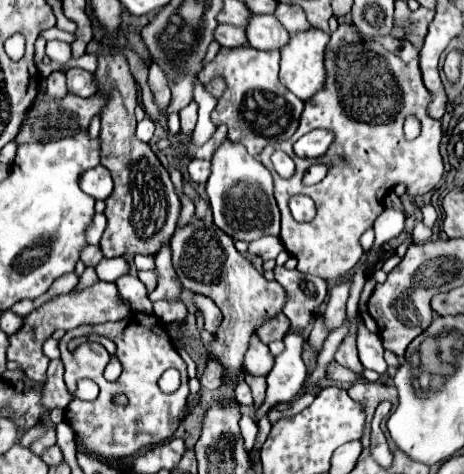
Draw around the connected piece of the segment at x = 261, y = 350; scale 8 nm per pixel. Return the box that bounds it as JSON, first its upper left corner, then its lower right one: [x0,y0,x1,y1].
[246,336,274,376]

